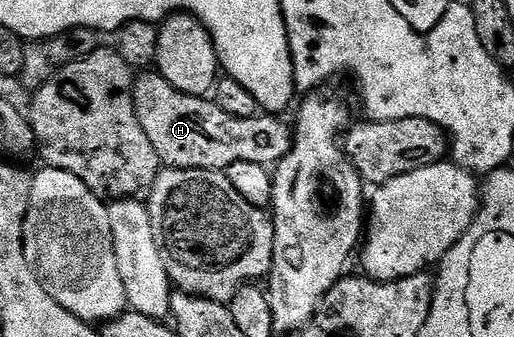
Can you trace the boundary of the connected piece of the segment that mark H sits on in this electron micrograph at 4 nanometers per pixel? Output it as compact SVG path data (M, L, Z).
M158 73L140 75L143 76L140 79L138 76L133 83L137 121L141 121L141 129L145 129L145 137L149 137L149 145L153 145L153 149L159 155L160 164L168 168L180 167L181 169L198 169L198 171L226 172L227 167L233 165L238 159L274 165L289 153L293 131L288 124L286 127L282 123L282 118L263 113L253 119L234 119L210 98L186 95L173 89L173 85L169 85L169 81L165 81L165 77L161 77Z

